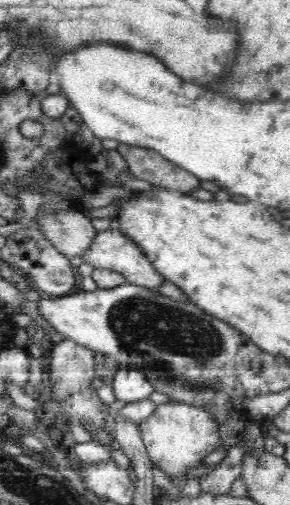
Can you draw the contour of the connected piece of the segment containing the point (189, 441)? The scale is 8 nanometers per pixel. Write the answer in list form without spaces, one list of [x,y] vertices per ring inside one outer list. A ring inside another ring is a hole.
[[[187,403],[159,404],[155,411],[138,424],[146,453],[156,468],[181,477],[189,469],[203,467],[220,438],[220,427],[213,415],[203,407],[193,407]]]

